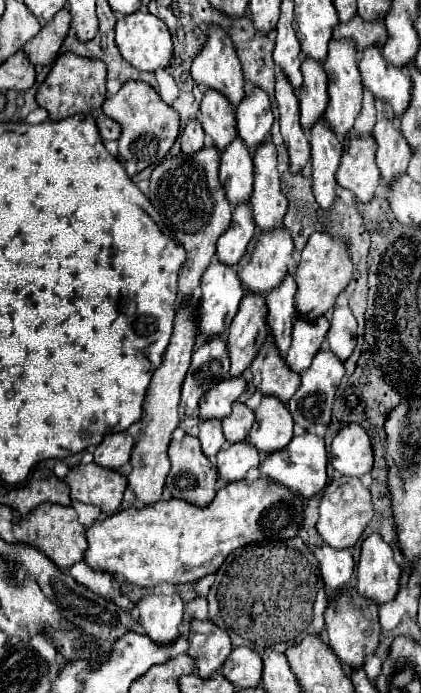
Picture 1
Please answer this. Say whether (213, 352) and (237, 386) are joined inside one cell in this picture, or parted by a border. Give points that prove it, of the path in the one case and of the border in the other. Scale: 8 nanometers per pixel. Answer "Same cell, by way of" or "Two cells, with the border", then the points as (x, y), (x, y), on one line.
Two cells, with the border (197, 416), (202, 397), (211, 388), (221, 383), (223, 378), (229, 378)

